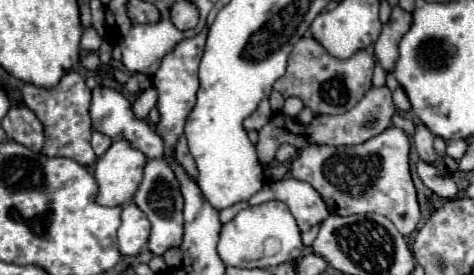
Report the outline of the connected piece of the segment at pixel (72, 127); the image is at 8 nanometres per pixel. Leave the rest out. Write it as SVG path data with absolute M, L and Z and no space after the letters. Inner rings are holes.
M70 71L52 89L24 85L22 97L24 97L24 103L28 105L28 109L32 109L36 113L38 121L44 125L46 141L44 141L42 153L46 157L68 157L68 159L78 161L80 165L92 165L96 161L96 155L90 147L92 125L90 125L90 115L88 115L92 93L86 87L82 75L78 75L76 71Z

